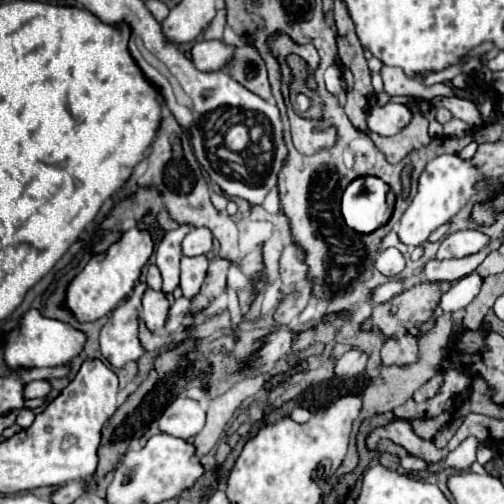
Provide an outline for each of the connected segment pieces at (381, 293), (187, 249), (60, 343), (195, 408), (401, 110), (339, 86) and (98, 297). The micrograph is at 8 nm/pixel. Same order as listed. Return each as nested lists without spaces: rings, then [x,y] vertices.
[[[404,280],[386,282],[386,284],[382,284],[382,286],[378,286],[378,288],[374,288],[374,290],[370,292],[370,302],[372,302],[372,304],[384,304],[384,302],[396,298],[396,296],[398,296],[400,292],[404,292],[406,288],[408,288],[408,286],[406,286]]]
[[[192,228],[182,242],[184,256],[200,256],[212,250],[212,232],[208,228]]]
[[[38,310],[26,312],[26,316],[20,320],[16,330],[8,334],[8,344],[4,344],[4,360],[10,368],[24,366],[24,368],[34,368],[34,366],[60,366],[68,360],[72,360],[84,346],[86,336],[72,326],[44,318]]]
[[[176,398],[160,416],[158,428],[166,434],[188,440],[202,430],[204,420],[206,410],[200,402],[194,402],[190,398]]]
[[[388,102],[386,106],[374,106],[368,116],[368,128],[380,136],[394,136],[412,120],[412,110],[406,104]]]
[[[330,66],[324,74],[324,80],[326,80],[326,88],[332,92],[332,94],[340,94],[346,90],[346,82],[342,78],[342,72],[338,66]]]
[[[140,228],[126,230],[120,236],[120,240],[116,240],[106,252],[94,254],[90,262],[84,266],[84,270],[72,278],[72,282],[66,288],[64,308],[68,308],[72,316],[82,324],[106,316],[110,310],[116,308],[116,304],[120,304],[122,298],[126,298],[132,292],[152,252],[154,252],[154,240],[148,230]]]

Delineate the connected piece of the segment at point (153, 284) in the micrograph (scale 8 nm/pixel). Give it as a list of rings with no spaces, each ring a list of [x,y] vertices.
[[[150,264],[146,282],[148,282],[148,286],[150,286],[152,290],[160,290],[160,286],[162,286],[162,276],[160,276],[160,270],[158,270],[156,264]]]

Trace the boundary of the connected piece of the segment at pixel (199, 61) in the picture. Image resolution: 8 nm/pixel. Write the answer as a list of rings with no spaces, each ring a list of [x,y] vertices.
[[[202,40],[196,42],[190,50],[192,64],[200,71],[218,71],[230,58],[234,48],[220,40]]]

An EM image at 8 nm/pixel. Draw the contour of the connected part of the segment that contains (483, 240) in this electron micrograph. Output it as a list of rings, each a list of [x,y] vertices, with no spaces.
[[[460,230],[460,232],[454,232],[442,240],[440,250],[438,250],[438,258],[440,260],[464,258],[464,256],[480,252],[488,242],[490,242],[490,238],[478,230]]]

